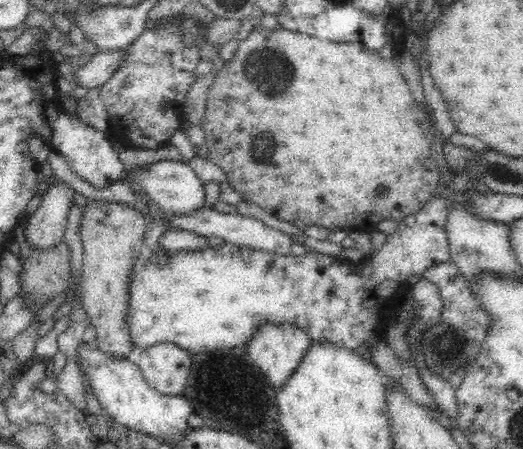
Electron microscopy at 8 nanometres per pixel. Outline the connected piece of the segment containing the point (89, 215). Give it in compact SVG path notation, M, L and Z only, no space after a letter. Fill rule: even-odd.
M86 198L79 225L83 252L80 298L95 327L95 342L100 350L116 358L128 356L133 349L127 322L130 276L134 268L144 264L147 252L142 243L146 218L124 204Z

